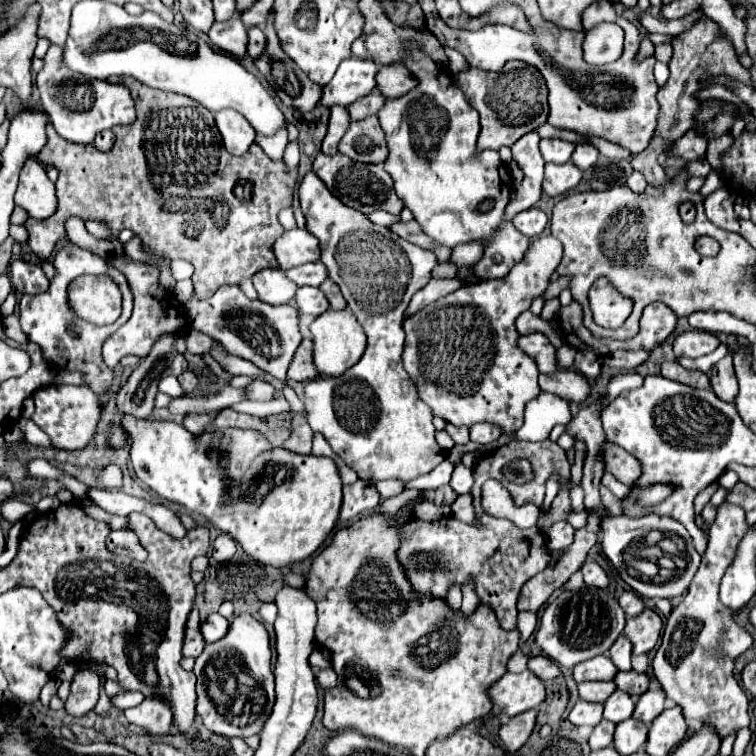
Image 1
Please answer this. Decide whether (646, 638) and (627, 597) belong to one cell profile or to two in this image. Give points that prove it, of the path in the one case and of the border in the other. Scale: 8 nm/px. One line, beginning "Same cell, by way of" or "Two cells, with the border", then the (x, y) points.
Two cells, with the border (626, 618), (639, 616), (649, 605)

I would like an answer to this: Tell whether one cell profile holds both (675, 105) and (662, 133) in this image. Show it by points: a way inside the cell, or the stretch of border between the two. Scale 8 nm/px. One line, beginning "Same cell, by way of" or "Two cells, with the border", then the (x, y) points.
Same cell, by way of (670, 119)

